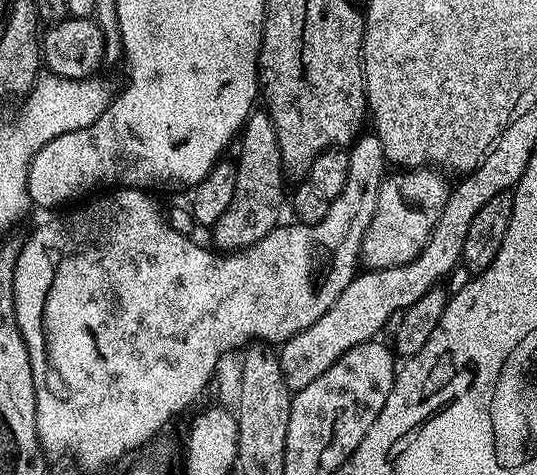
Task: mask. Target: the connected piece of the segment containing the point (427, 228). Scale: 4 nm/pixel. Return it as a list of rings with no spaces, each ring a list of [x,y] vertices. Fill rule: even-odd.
[[[434,167],[413,168],[410,170],[399,170],[394,174],[388,175],[379,188],[377,194],[377,210],[373,210],[373,222],[369,222],[369,230],[365,230],[359,255],[362,263],[368,269],[392,268],[413,262],[421,254],[421,250],[429,242],[437,222],[441,218],[441,210],[449,198],[452,185],[447,184],[448,177],[442,171]]]

